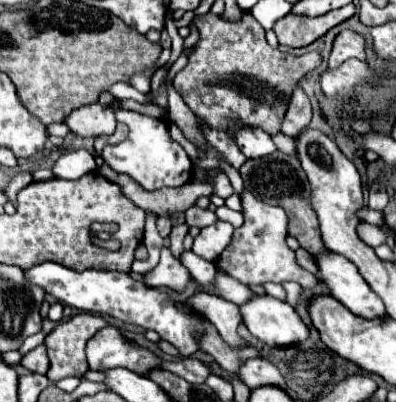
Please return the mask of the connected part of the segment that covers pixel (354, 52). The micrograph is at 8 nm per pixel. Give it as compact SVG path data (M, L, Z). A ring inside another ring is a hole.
M343 31L337 39L335 39L335 45L333 45L333 51L331 51L331 57L329 57L329 63L343 63L351 57L357 57L357 59L365 59L365 51L363 51L363 37L353 33L353 31Z

